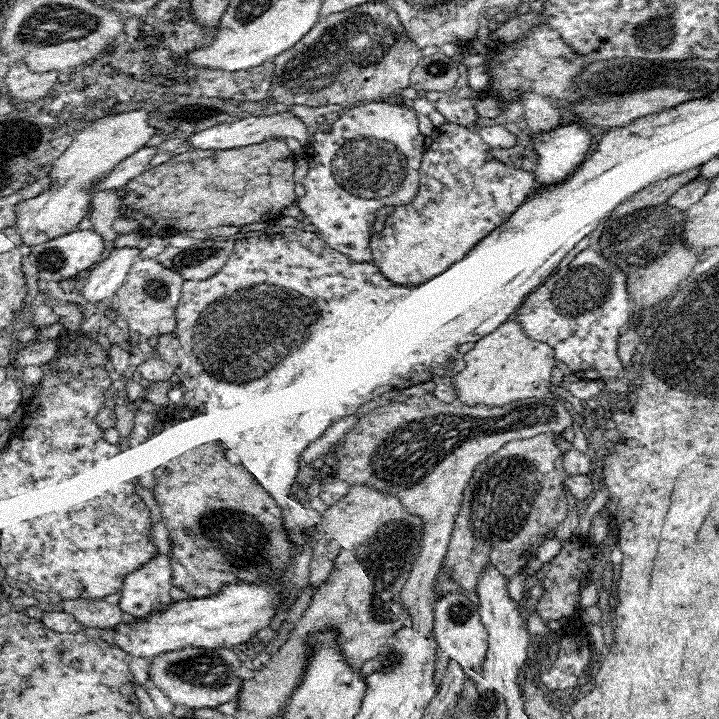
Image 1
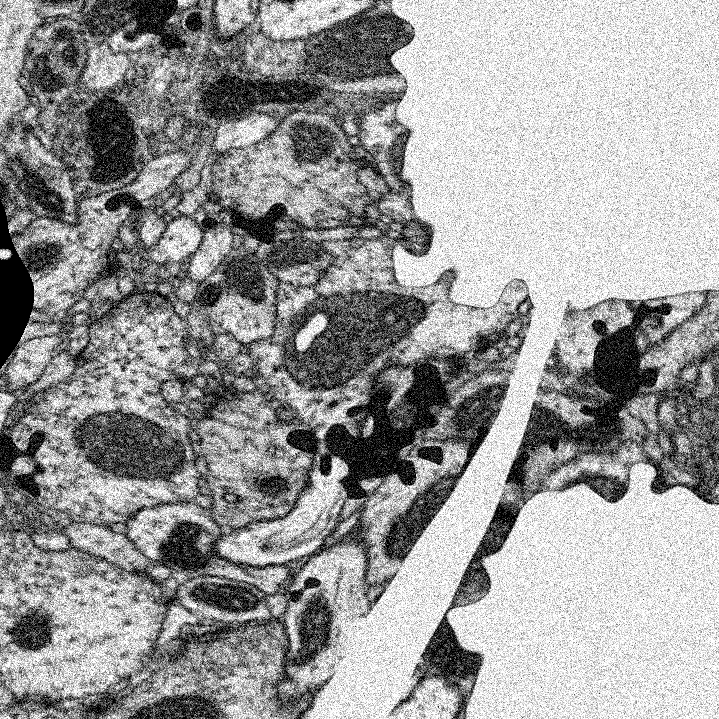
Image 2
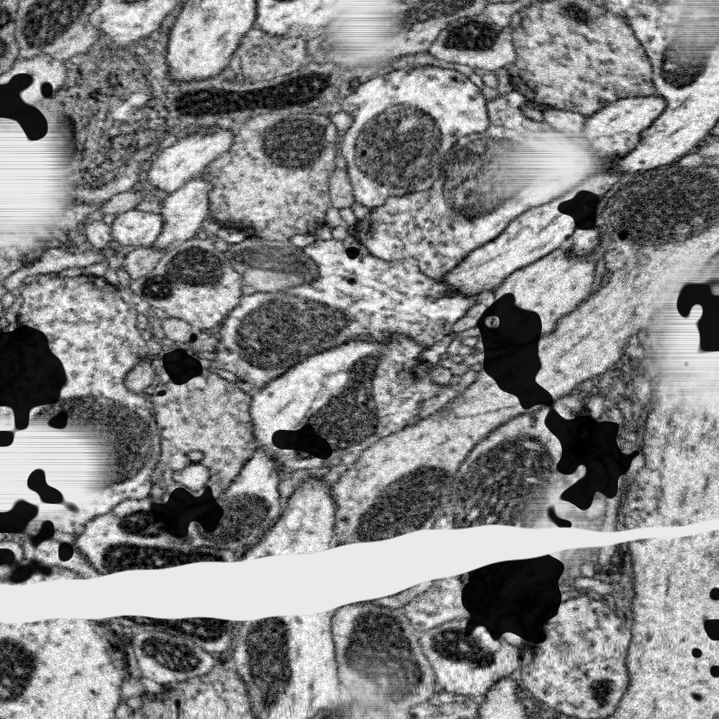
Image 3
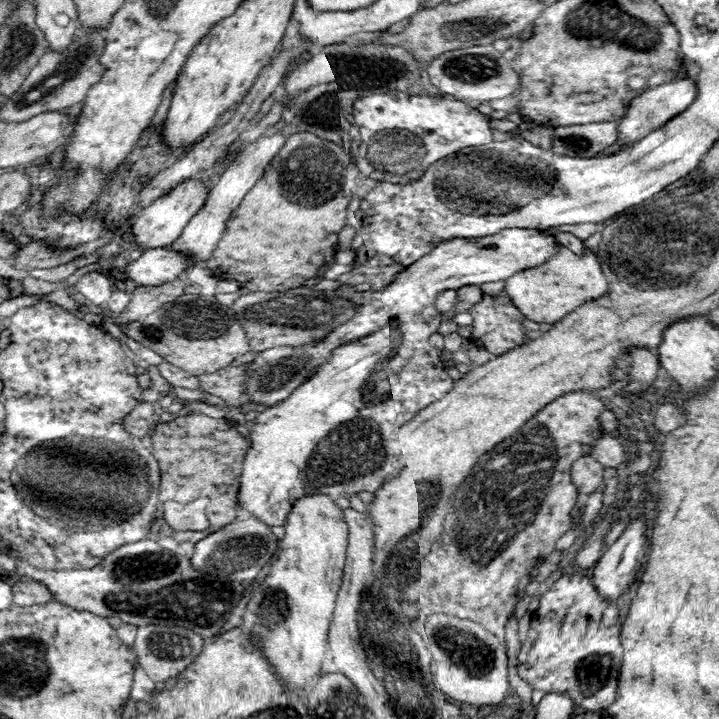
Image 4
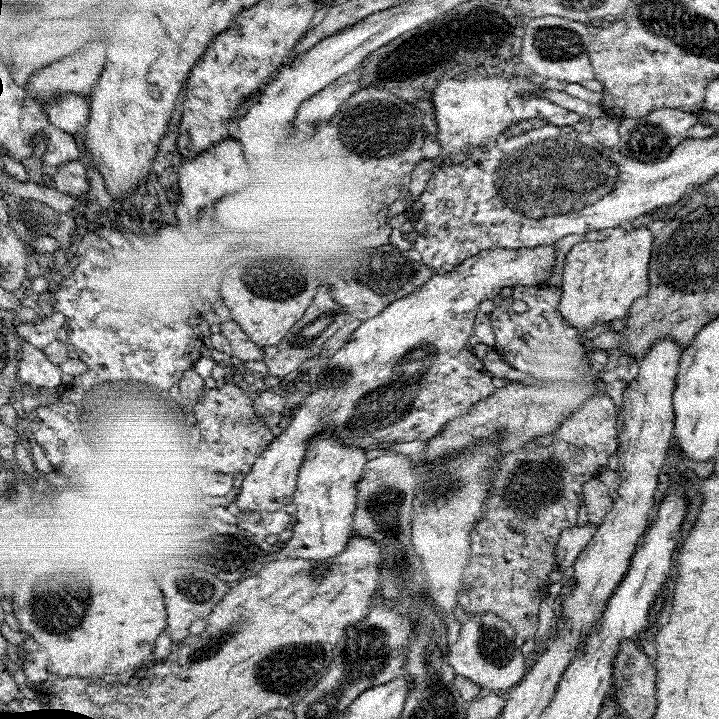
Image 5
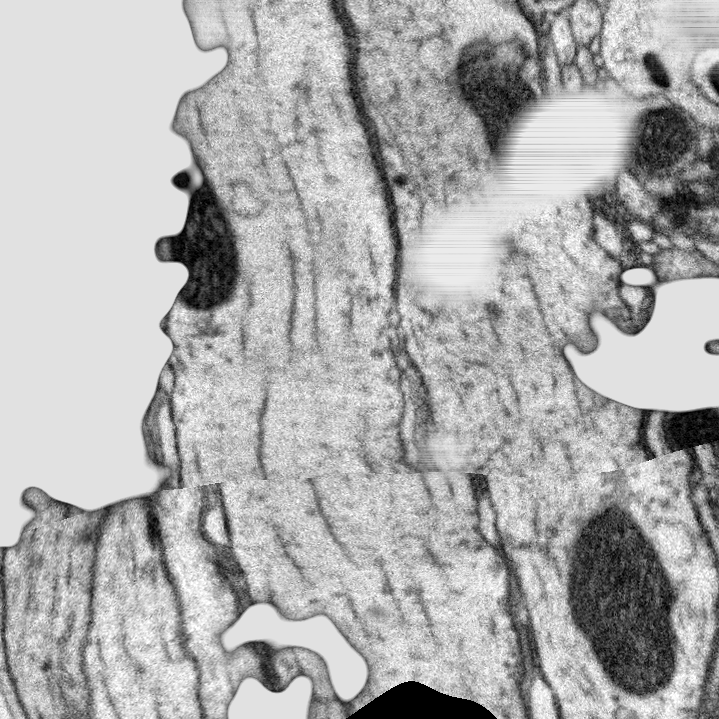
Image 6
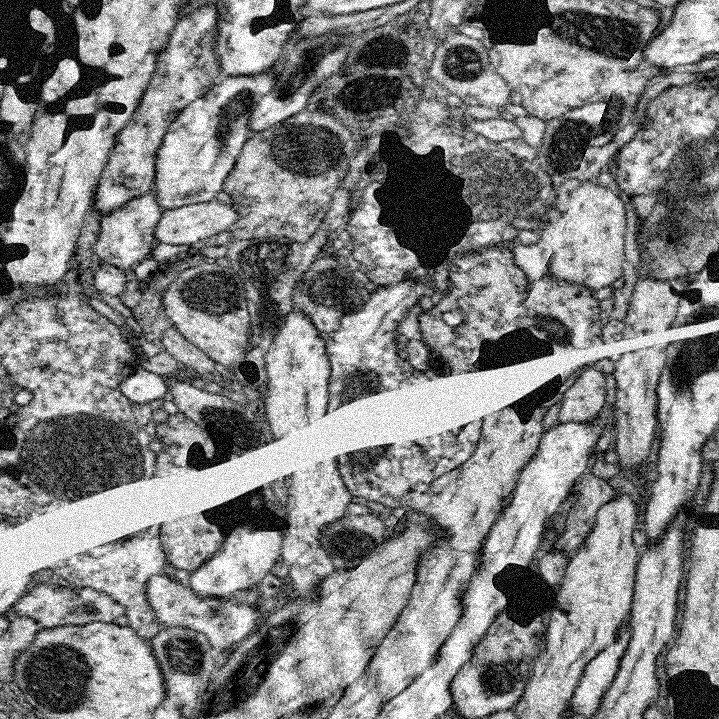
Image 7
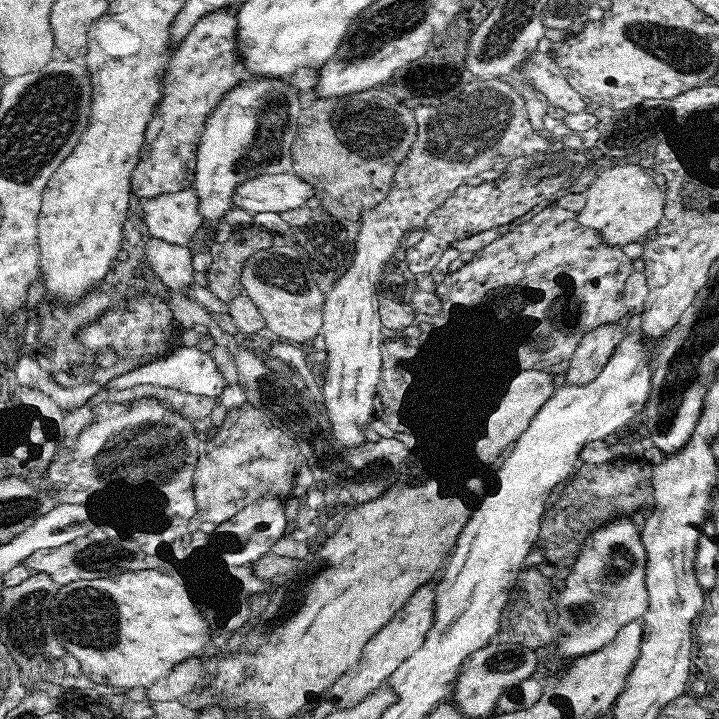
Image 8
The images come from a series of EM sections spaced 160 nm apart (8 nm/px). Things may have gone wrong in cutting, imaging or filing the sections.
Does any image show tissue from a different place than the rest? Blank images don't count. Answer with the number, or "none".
6

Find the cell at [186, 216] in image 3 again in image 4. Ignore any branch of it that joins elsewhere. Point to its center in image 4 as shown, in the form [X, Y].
[200, 237]

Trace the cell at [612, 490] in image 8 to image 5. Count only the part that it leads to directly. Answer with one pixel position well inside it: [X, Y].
[596, 495]

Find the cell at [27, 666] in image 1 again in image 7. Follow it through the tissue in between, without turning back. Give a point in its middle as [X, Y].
[97, 683]

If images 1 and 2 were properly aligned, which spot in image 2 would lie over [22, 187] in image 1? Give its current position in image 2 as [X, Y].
[115, 175]

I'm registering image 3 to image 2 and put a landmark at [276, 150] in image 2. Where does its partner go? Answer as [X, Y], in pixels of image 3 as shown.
[248, 155]

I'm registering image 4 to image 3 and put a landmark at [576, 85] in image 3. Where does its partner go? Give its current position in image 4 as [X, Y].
[590, 92]

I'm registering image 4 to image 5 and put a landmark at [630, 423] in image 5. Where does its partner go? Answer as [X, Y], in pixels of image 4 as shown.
[616, 392]

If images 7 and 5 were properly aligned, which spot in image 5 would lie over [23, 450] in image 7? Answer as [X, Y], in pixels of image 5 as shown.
[88, 412]

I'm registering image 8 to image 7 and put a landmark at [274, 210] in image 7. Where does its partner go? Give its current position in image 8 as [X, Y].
[329, 193]

